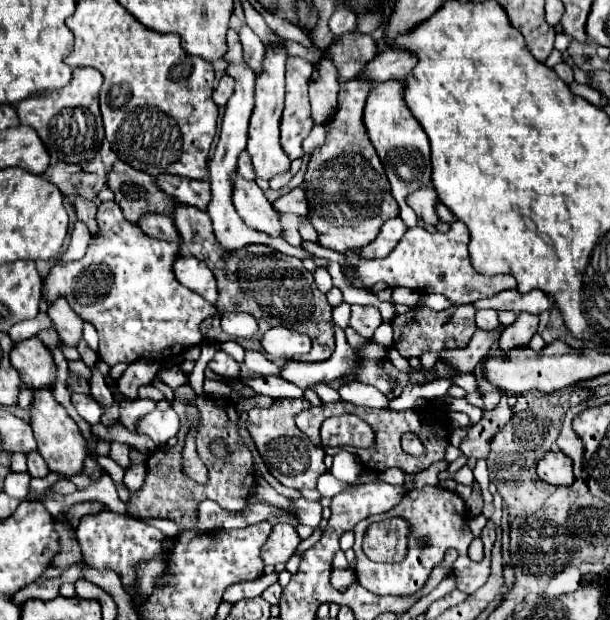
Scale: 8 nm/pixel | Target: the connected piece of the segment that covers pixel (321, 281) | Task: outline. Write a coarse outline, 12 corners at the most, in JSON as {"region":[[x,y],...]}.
{"region":[[323,267],[315,269],[319,291],[327,293],[333,287],[331,275]]}

